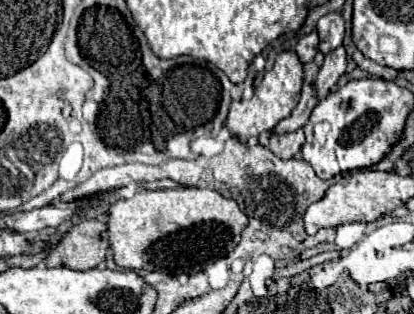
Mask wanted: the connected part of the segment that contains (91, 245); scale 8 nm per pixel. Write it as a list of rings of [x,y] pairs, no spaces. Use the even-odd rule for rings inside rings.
[[[82,219],[64,239],[48,249],[48,267],[68,267],[76,271],[86,271],[104,265],[110,243],[102,237],[106,223],[96,219]]]

